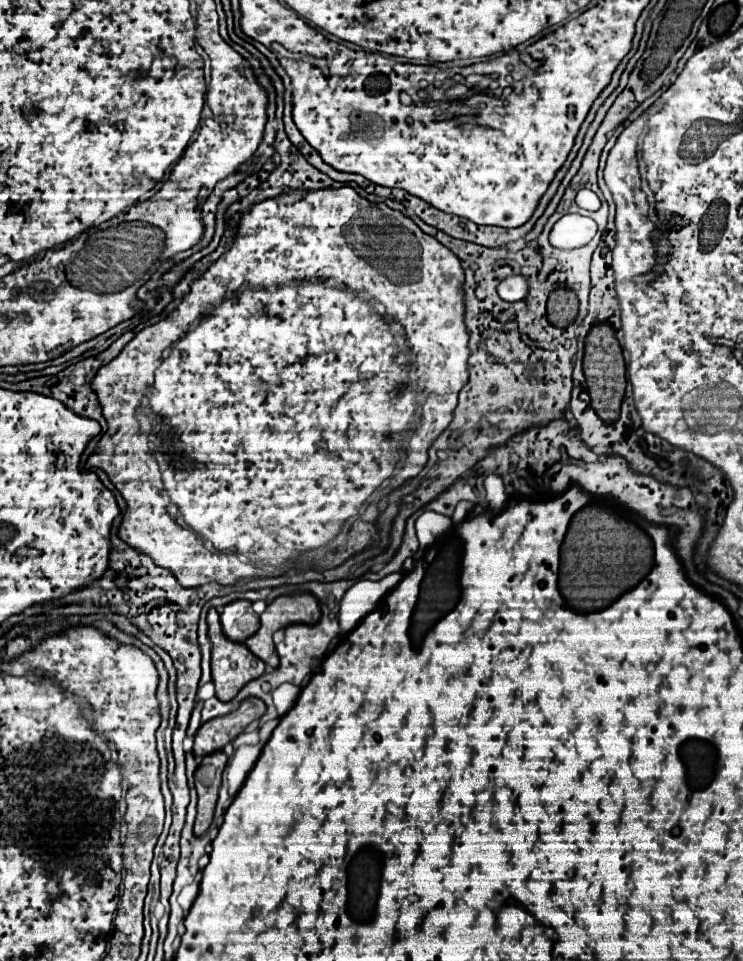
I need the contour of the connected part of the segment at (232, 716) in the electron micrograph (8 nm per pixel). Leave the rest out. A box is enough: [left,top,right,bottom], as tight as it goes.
[193,697,265,757]

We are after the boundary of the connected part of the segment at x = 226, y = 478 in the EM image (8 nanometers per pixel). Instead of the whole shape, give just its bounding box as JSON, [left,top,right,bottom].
[87,185,469,587]

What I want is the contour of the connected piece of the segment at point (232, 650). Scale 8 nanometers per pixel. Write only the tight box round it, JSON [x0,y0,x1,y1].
[207,609,267,701]

